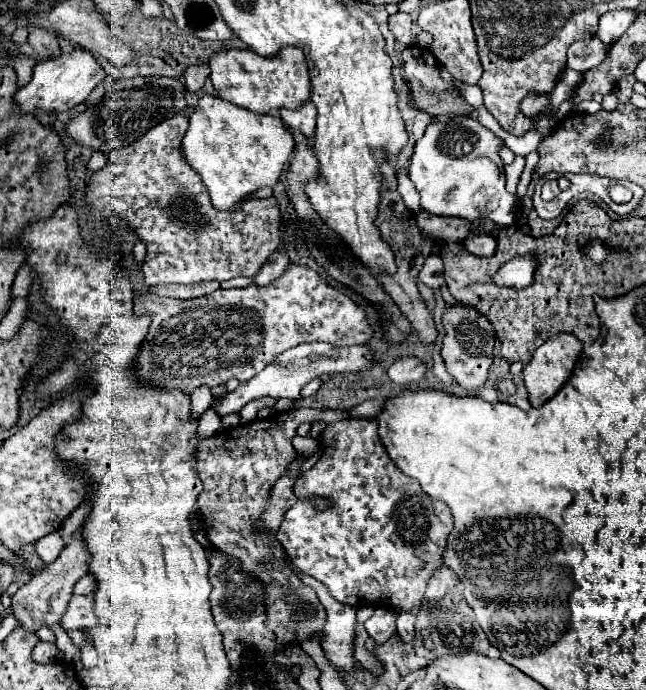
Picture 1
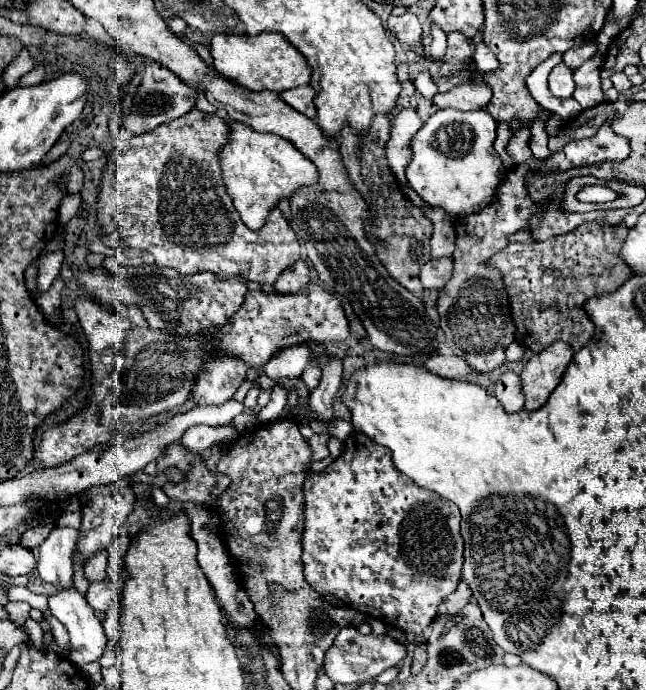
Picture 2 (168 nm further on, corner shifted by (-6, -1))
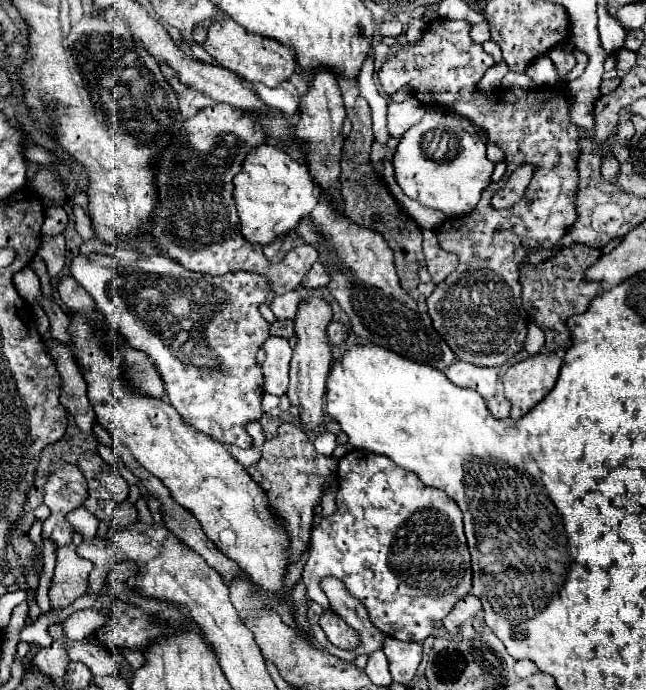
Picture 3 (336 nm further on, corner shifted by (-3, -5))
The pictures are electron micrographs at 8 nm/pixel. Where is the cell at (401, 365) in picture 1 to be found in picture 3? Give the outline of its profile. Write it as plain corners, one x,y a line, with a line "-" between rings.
455,361
447,371
447,379
459,387
469,387
475,389
483,399
489,399
497,393
499,389
499,379
497,379
497,369
485,369
477,367
471,363

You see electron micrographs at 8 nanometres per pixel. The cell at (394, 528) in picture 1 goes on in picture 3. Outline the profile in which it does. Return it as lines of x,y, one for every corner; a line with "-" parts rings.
349,451
341,457
337,469
337,513
323,517
319,527
311,533
311,555
303,569
303,583
307,587
307,597
323,607
319,619
321,629
327,639
339,649
355,649
357,633
341,617
331,611
329,599
323,593
319,581
327,575
341,579
347,591
361,599
369,611
371,623
389,637
401,641
425,641
433,635
435,623
445,619
459,599
471,593
471,557
463,533
463,515
459,505
441,489
421,485
415,473
393,465
389,457
375,455
369,451

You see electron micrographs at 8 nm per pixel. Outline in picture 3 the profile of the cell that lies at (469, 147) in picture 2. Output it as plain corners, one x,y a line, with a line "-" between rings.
425,113
419,123
403,133
391,159
393,175
403,193
425,207
439,209
447,217
471,213
491,181
493,163
485,157
485,131
455,113

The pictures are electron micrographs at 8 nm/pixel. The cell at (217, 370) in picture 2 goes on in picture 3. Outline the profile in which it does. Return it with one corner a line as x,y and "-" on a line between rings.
127,251
127,263
119,263
117,257
97,253
75,255
69,271
73,279
95,299
97,309
107,317
107,321
123,333
129,347
151,357
157,373
161,373
171,405
189,425
211,435
219,443
241,449
249,449
253,445
245,425
249,421
261,421
265,415
261,409
263,373
257,363
257,351
269,337
271,327
259,313
259,305
275,297
275,293
269,293
269,281
265,281
265,277
245,271
213,277
189,271
169,257
147,257
137,251

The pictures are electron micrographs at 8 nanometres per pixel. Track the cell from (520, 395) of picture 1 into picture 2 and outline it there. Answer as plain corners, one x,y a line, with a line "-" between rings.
506,371
500,375
494,395
508,413
516,413
524,409
524,393
520,389
520,375
514,371

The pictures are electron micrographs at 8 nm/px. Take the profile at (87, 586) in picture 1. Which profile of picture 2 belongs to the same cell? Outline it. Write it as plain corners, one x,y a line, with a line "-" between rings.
106,551
94,555
90,561
84,563
84,573
86,573
86,579
90,583
98,583
98,581
104,581
108,577
106,573
106,567
108,567
108,557
106,557

